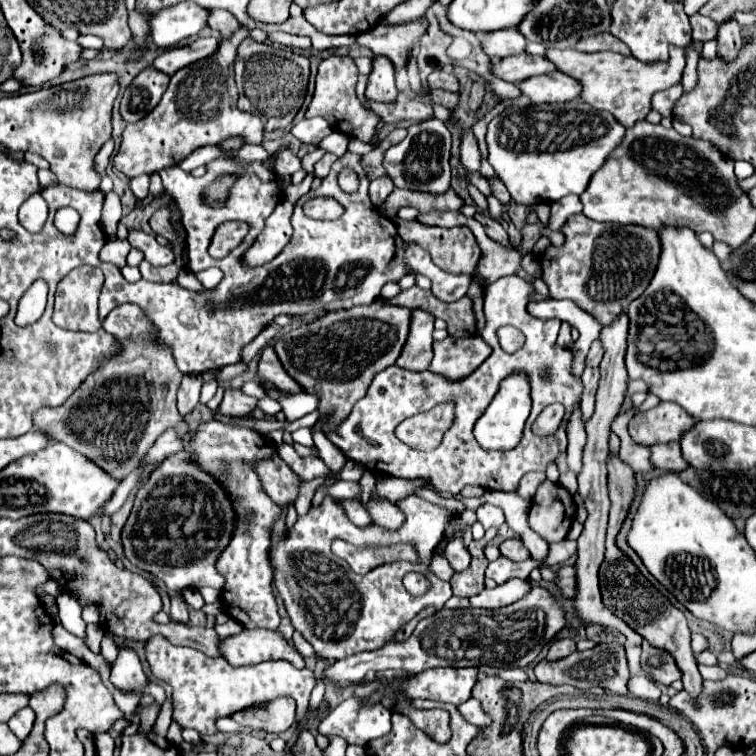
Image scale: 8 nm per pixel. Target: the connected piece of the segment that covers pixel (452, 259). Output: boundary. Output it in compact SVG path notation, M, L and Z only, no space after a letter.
M397 219L395 225L397 225L399 235L403 239L415 241L421 247L425 247L431 253L433 263L437 267L449 271L449 273L471 273L471 271L475 271L475 267L481 259L481 249L477 245L477 239L475 239L475 235L471 233L471 229L467 225L453 227L453 229L433 229L433 227L423 227L417 221L403 221L403 219Z

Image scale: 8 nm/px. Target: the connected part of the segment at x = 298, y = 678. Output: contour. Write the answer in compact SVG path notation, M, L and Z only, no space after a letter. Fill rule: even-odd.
M155 635L145 643L145 659L149 663L151 675L173 689L173 719L181 727L199 731L201 735L217 733L215 721L227 717L243 707L263 705L281 695L292 697L297 703L297 721L307 715L309 695L315 687L315 677L311 669L295 669L291 663L261 661L257 665L233 667L223 657L209 657L201 651L189 647L175 647L167 637Z

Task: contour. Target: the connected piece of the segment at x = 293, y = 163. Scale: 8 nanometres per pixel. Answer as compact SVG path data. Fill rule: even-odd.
M283 151L283 153L277 157L275 171L277 171L279 175L291 175L291 173L299 171L299 157L293 155L291 151Z

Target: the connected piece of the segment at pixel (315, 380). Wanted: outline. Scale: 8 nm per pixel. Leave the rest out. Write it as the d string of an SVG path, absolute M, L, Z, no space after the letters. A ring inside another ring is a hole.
M383 297L369 305L351 309L335 309L319 315L315 321L299 325L275 339L275 353L283 369L299 383L299 387L319 399L321 419L331 415L321 431L335 431L351 413L353 405L367 393L375 373L393 365L401 355L411 327L411 311L393 305Z

